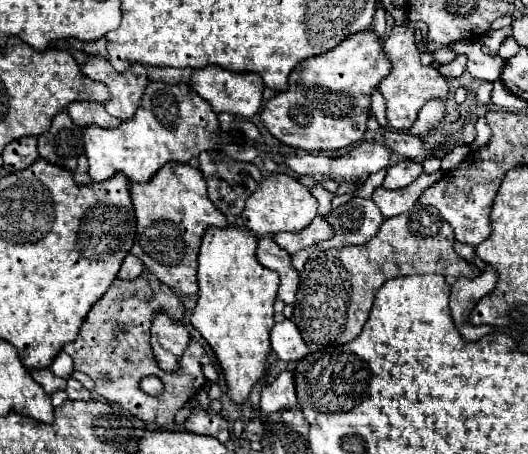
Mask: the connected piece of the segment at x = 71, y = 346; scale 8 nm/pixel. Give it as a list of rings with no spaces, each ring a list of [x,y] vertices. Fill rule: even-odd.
[[[144,271],[134,281],[114,279],[110,289],[94,303],[90,313],[86,315],[76,341],[70,341],[64,351],[72,357],[74,369],[90,375],[94,379],[94,391],[102,395],[106,401],[112,401],[124,407],[128,413],[140,417],[142,421],[156,421],[158,425],[172,425],[174,415],[180,407],[184,407],[204,385],[206,377],[202,373],[202,355],[204,347],[192,337],[178,369],[174,373],[166,373],[158,369],[158,361],[154,361],[154,351],[150,349],[150,321],[154,311],[170,311],[174,317],[182,319],[184,307],[180,299],[160,281],[150,281]],[[124,335],[124,343],[122,337]],[[146,375],[156,375],[164,381],[164,393],[160,397],[146,395],[138,383]],[[102,377],[110,377],[112,381],[102,381]]]

